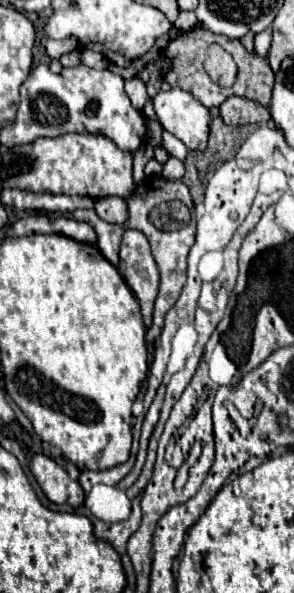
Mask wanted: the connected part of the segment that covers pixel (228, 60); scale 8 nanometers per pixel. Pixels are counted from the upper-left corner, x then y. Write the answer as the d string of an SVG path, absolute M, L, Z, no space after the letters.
M212 44L206 52L204 58L204 68L208 72L208 76L222 88L230 88L236 80L236 62L234 58L220 46L220 44Z

